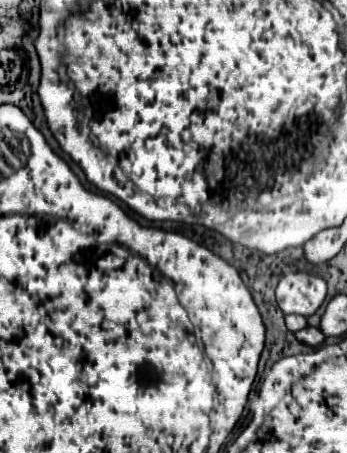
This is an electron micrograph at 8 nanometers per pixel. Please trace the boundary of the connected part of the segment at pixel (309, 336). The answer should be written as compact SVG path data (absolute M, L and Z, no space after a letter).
M304 327L300 331L296 331L296 339L304 345L310 345L310 347L318 347L324 343L324 333L316 327Z

